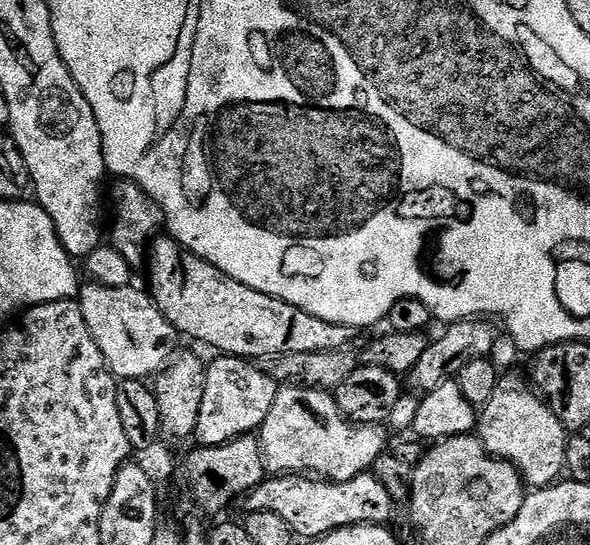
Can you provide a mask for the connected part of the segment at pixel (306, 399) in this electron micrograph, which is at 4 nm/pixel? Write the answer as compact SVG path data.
M285 385L280 388L265 423L259 426L257 436L263 448L263 460L272 474L283 475L288 471L306 471L319 479L336 483L348 481L368 472L374 466L377 455L389 444L388 430L383 425L357 425L347 420L339 410L338 400L325 389L303 389L299 385Z

